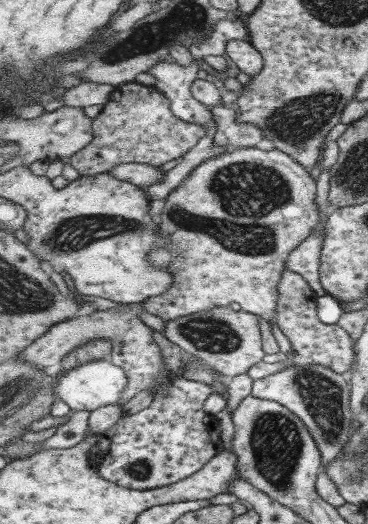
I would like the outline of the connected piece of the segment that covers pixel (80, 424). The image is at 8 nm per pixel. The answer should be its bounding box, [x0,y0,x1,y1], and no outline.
[38,410,90,450]

